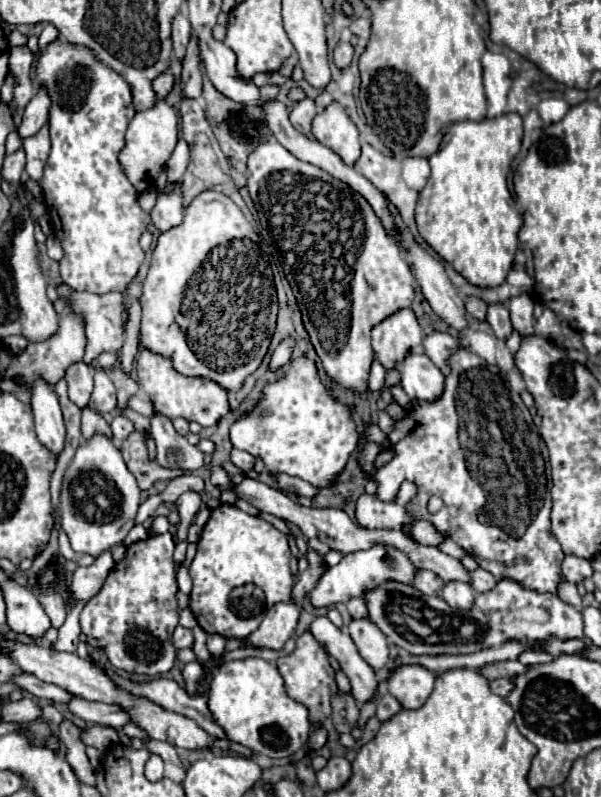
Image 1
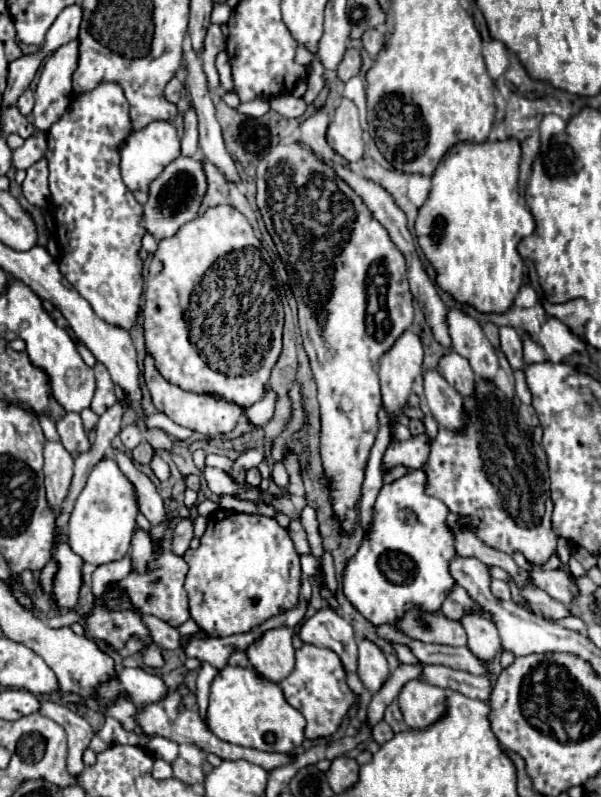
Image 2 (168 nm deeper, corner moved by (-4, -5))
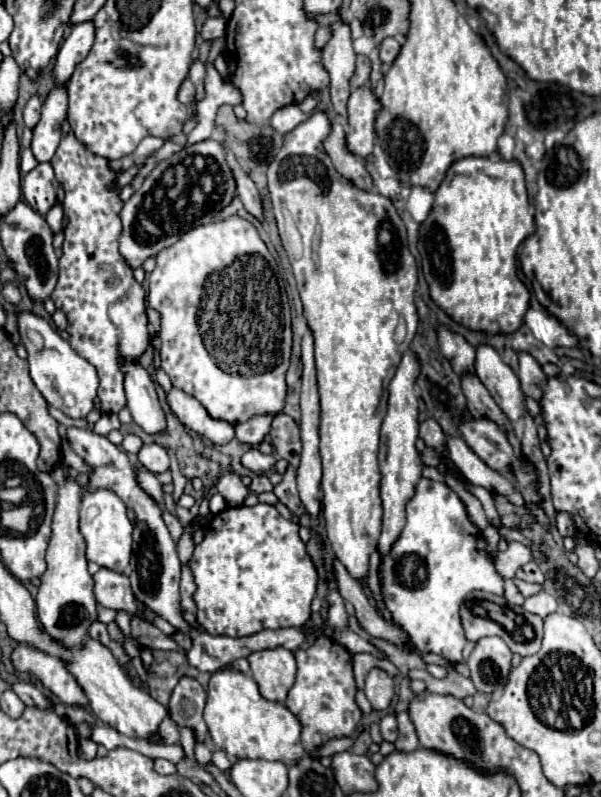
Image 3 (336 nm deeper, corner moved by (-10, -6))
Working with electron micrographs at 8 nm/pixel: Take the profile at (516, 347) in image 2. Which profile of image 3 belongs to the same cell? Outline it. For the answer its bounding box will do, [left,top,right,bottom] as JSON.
[518,352,546,400]

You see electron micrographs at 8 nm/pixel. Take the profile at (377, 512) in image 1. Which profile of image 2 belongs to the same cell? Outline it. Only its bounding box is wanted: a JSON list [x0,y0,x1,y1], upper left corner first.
[344,469,456,625]

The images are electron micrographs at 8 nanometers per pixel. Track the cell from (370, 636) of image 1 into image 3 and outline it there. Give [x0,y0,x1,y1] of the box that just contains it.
[364,668,394,710]

